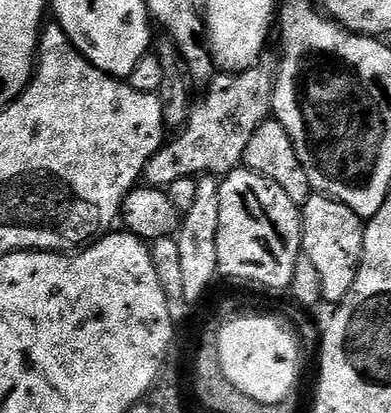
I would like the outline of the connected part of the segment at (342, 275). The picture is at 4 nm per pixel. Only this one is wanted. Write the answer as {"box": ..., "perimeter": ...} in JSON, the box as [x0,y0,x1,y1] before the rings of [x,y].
{"box":[301,193,364,304],"perimeter":[[[312,193],[311,198],[301,207],[303,212],[303,253],[302,257],[313,260],[317,268],[317,273],[321,275],[321,292],[323,293],[323,302],[329,304],[338,304],[342,302],[343,297],[353,288],[353,280],[357,280],[359,271],[359,261],[363,255],[363,227],[364,219],[353,212],[345,204],[341,204],[335,198],[329,198],[325,194]]]}

